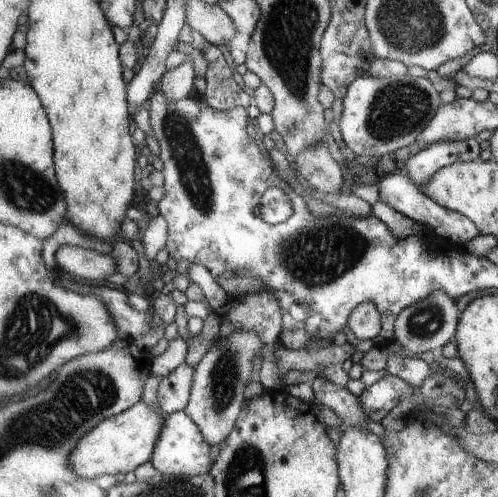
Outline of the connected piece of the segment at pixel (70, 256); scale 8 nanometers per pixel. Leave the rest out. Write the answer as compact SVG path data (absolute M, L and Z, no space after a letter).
M64 245L56 250L56 266L68 272L78 280L104 282L114 274L116 260L111 254L100 254L96 250L88 250L79 246Z

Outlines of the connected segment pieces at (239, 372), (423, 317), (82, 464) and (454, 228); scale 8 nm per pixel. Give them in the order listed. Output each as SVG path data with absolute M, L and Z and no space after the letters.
M236 332L228 338L219 337L214 350L210 350L196 366L193 373L191 395L183 408L201 429L210 446L221 444L234 430L234 425L244 404L246 384L257 379L254 371L254 358L260 358L262 340L252 332Z
M436 290L414 306L406 306L398 314L397 322L394 324L393 338L398 340L410 354L439 353L445 344L454 341L461 314L456 303L444 290Z
M140 401L130 410L118 416L111 416L94 426L90 432L86 432L86 435L78 440L74 451L70 452L68 464L78 476L93 480L104 474L127 474L132 470L136 471L153 456L165 416L164 411Z
M405 172L395 175L386 175L381 180L377 180L376 185L379 188L379 199L386 203L396 212L403 216L412 218L430 228L431 235L435 235L441 240L450 241L453 244L464 244L468 240L474 240L476 236L480 236L480 230L476 228L476 224L466 216L462 216L458 211L451 211L439 204L436 204L430 197L420 192L414 182L406 176Z

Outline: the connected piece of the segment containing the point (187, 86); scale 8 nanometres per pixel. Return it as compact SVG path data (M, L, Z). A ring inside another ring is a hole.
M184 62L178 67L164 73L157 82L156 92L162 92L166 100L178 102L189 96L194 82L194 65L192 62Z

